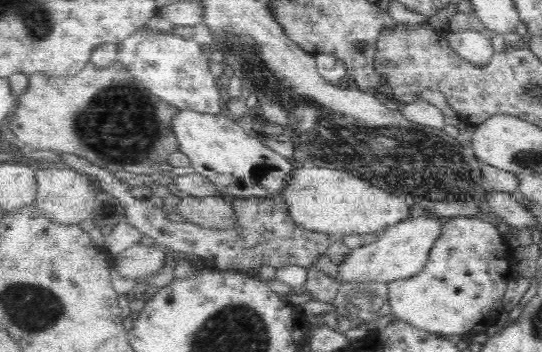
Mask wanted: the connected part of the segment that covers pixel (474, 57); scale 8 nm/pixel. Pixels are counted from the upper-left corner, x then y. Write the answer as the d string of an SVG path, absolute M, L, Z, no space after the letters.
M479 30L457 31L457 33L450 31L445 39L457 55L473 65L487 65L487 62L494 54L489 37L485 37L485 34Z

